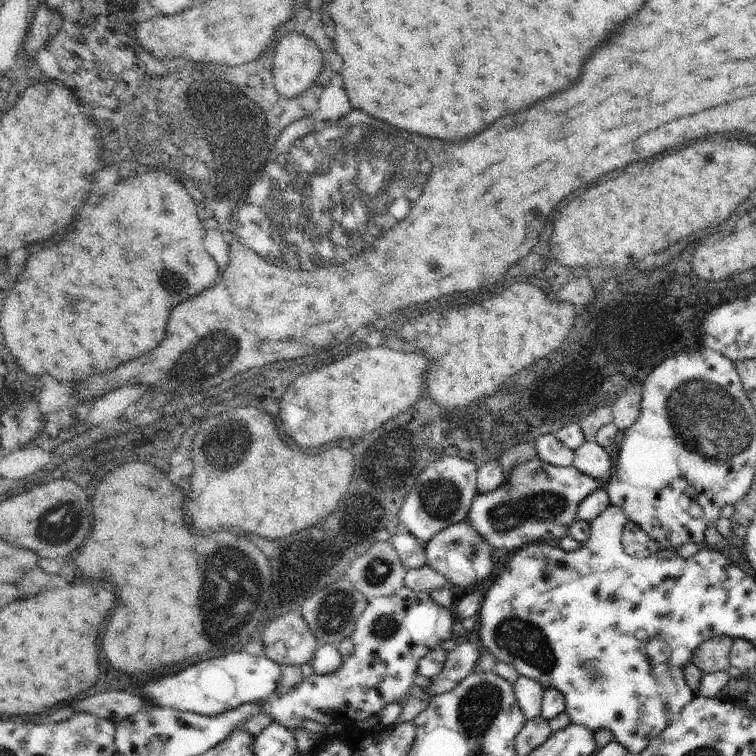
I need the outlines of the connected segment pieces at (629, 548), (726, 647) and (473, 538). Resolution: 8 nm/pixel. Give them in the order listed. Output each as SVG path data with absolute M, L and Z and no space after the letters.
M631 520L625 522L623 526L623 534L621 534L621 546L623 552L631 558L649 558L655 556L657 550L661 548L661 544L657 540L653 540L649 534L643 532L643 528Z
M709 638L703 642L691 656L691 662L703 672L703 674L715 674L725 672L729 664L729 652L731 652L733 640L731 638Z
M467 518L463 522L445 528L441 534L433 536L423 548L427 566L431 566L437 574L445 576L453 586L465 588L465 592L473 590L475 586L481 586L483 580L495 574L495 566L499 566L493 558L495 548L473 528L473 524Z

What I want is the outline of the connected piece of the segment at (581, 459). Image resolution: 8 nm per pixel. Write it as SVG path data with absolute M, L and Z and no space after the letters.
M595 440L583 442L573 452L573 466L579 472L599 480L599 484L603 484L603 486L611 480L611 474L613 474L613 460L611 460L609 450L599 446Z

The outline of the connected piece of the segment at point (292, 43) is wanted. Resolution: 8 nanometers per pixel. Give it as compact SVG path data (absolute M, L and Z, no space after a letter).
M291 30L285 36L279 36L277 44L275 44L275 58L273 58L273 84L275 90L279 92L279 96L287 98L287 100L299 100L309 88L315 86L317 78L321 76L321 72L327 70L321 52L317 50L317 46L305 38L301 32Z

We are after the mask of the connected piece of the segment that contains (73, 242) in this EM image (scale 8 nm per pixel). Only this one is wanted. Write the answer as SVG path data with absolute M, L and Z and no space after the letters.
M141 174L141 178L129 178L127 182L119 182L111 194L103 196L103 200L95 206L91 222L87 222L83 228L75 228L73 232L67 234L65 240L61 240L59 244L45 248L37 254L33 254L33 258L29 260L29 266L25 270L25 274L21 276L21 280L15 284L13 292L9 294L9 298L5 300L5 310L3 310L3 318L1 318L1 328L5 332L5 344L9 346L9 350L13 352L13 356L17 356L17 362L21 364L21 368L29 374L29 376L41 376L41 374L49 374L53 380L61 382L77 382L89 376L97 376L97 374L105 374L115 370L117 366L125 364L131 358L137 358L149 350L155 348L155 344L159 344L165 336L165 322L167 316L171 312L171 308L187 298L193 298L195 294L203 292L205 288L211 288L215 284L217 278L217 264L213 258L209 258L203 252L203 228L197 220L195 214L195 206L189 198L189 194L183 190L183 186L173 180L167 174Z

